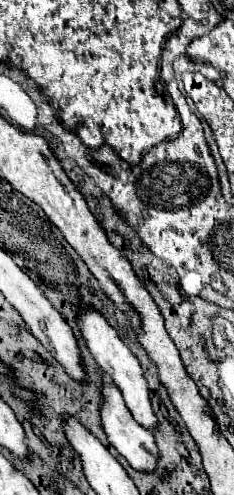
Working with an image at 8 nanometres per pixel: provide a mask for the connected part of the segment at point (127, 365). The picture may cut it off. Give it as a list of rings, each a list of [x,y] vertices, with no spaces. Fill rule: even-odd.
[[[83,310],[79,314],[81,318],[77,318],[77,324],[83,332],[83,338],[87,340],[87,348],[93,354],[93,358],[97,360],[97,364],[101,366],[101,370],[111,376],[111,380],[115,382],[115,386],[121,390],[127,408],[131,410],[133,418],[147,430],[157,430],[159,422],[153,414],[151,408],[151,400],[149,400],[149,390],[147,390],[147,380],[143,378],[143,368],[139,364],[139,360],[133,356],[133,352],[123,344],[123,340],[117,336],[117,332],[103,320],[101,314],[97,314],[95,310]]]

